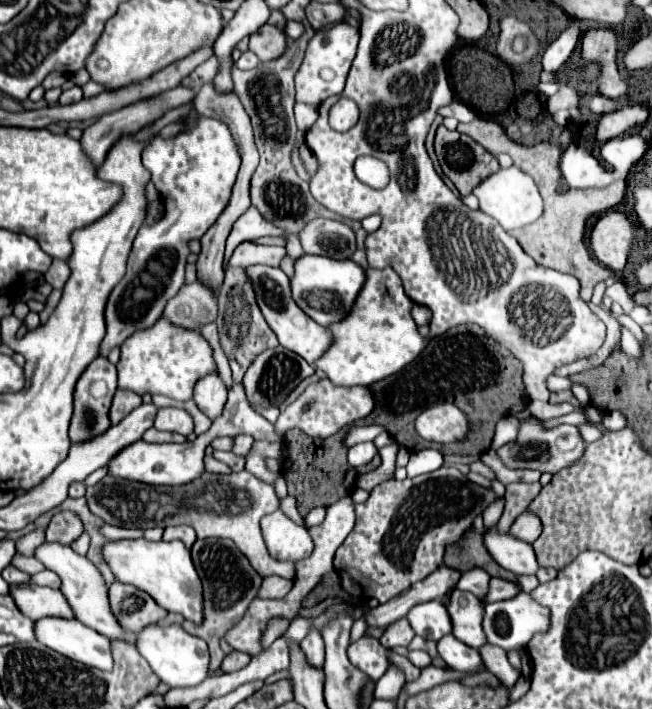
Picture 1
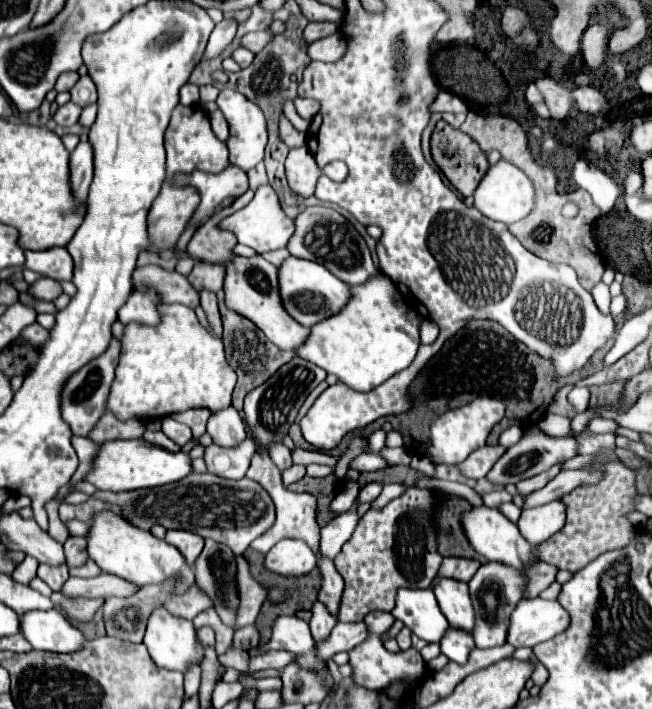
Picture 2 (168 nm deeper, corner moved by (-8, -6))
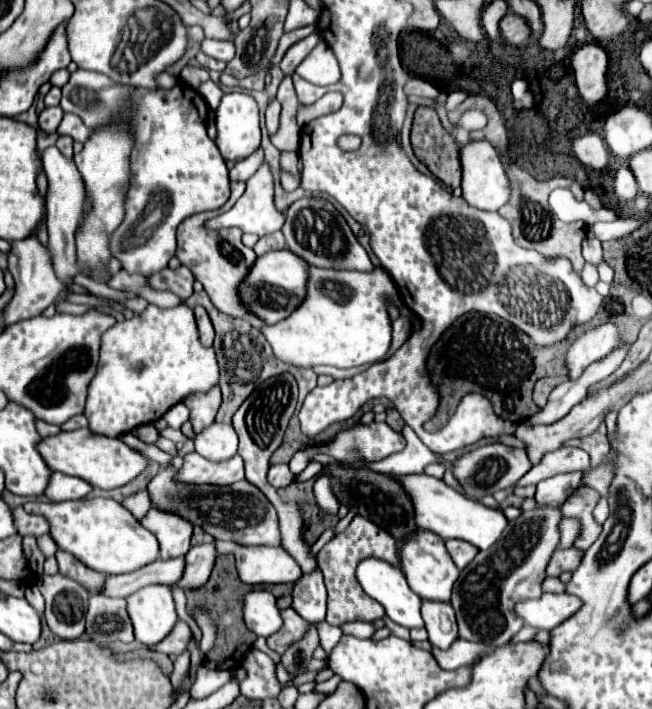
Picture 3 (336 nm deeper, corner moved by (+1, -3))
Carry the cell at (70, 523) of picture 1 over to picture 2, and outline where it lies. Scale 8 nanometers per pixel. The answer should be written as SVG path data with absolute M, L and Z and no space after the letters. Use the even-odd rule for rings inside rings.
M69 536L69 540L65 542L65 556L67 556L67 566L69 568L77 568L77 566L83 566L87 562L85 546L87 546L85 538Z

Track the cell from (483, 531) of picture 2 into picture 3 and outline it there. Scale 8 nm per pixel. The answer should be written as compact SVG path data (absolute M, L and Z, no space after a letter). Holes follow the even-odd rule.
M404 475L398 479L402 481L402 485L406 485L406 489L410 489L410 497L414 497L416 525L420 529L428 529L428 531L436 533L444 541L462 539L482 551L482 549L488 549L490 545L494 545L508 525L508 521L500 509L492 509L478 501L466 499L464 495L460 495L458 491L448 487L442 479L434 479L430 475Z

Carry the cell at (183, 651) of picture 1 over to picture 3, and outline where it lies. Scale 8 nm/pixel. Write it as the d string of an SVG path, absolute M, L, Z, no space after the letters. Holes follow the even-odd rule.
M148 585L130 595L128 613L134 623L134 637L144 645L166 639L178 621L172 591L166 585Z

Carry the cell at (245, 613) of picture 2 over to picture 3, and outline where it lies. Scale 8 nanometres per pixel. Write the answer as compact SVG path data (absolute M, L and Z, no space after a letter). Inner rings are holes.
M216 541L217 557L221 554L234 553L236 555L236 567L238 575L244 583L296 583L302 577L300 565L290 557L290 553L284 547L276 545L240 546L232 541Z

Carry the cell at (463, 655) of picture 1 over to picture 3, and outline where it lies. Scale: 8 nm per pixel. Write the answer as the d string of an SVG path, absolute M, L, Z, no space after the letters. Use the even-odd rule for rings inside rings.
M422 601L422 619L430 635L430 643L438 649L450 649L458 639L458 627L452 605L438 605L434 601Z

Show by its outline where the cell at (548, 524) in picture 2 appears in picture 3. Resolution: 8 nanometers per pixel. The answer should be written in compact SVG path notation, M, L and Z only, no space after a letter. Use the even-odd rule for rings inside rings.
M562 473L558 477L550 477L546 481L540 481L536 487L536 505L538 509L550 507L550 509L560 509L562 503L568 497L568 491L572 493L580 485L582 473Z

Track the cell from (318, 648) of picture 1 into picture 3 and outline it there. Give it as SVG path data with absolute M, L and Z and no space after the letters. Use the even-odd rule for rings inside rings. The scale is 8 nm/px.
M314 571L310 575L302 575L296 581L292 591L292 607L298 615L302 615L310 623L320 623L326 617L326 587L322 581L322 573Z

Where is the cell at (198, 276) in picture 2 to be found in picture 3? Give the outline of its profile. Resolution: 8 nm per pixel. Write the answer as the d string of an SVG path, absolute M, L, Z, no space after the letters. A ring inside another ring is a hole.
M180 265L176 271L166 267L166 269L162 269L150 277L152 287L172 291L182 299L188 299L188 295L192 295L192 283L194 283L194 275L184 265Z

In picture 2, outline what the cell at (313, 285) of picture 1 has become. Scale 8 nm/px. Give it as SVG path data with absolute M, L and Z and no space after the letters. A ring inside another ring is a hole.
M289 256L279 266L279 296L283 298L283 308L289 312L289 316L293 316L293 320L297 320L299 324L311 328L313 324L331 314L337 314L343 308L349 298L349 286L333 276L325 266Z

